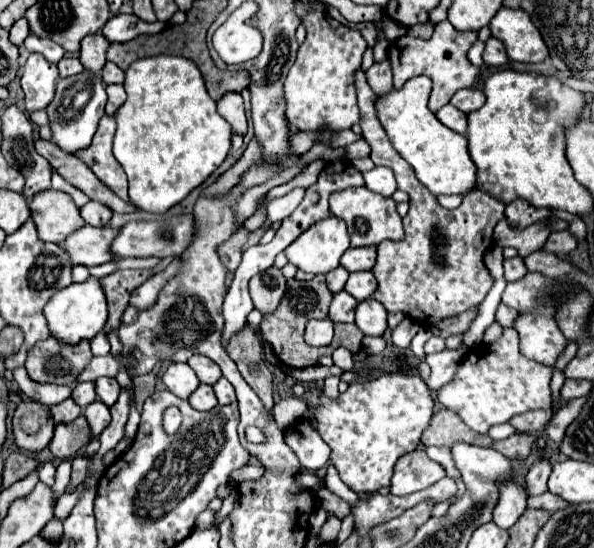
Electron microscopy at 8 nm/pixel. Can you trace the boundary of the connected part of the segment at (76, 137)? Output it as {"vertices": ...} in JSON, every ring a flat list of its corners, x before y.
{"vertices":[[83,71,75,77,59,79,55,97,45,109,49,115,51,141,69,155,77,155,79,151,87,149,97,131,99,119,105,115,105,103,107,103,107,93,105,93,105,85,99,75,91,71]]}

